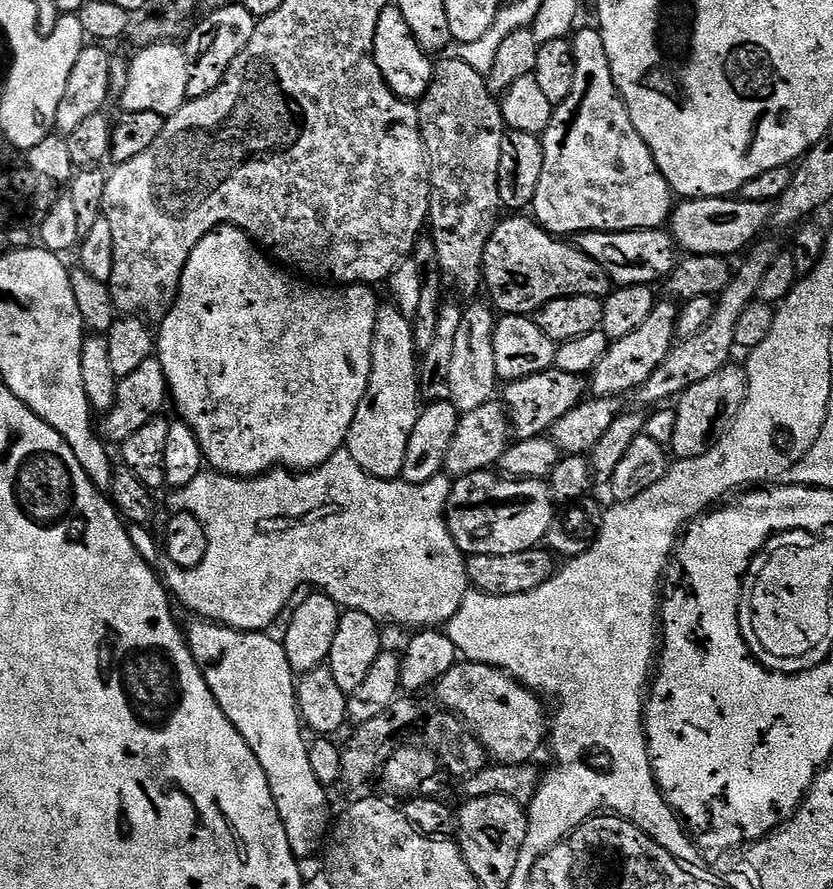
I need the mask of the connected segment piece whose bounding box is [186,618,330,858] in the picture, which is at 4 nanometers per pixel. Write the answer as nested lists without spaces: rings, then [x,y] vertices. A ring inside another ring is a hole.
[[[199,618],[191,622],[186,628],[190,654],[222,714],[230,718],[234,730],[254,750],[254,758],[258,758],[258,766],[262,766],[270,782],[270,794],[274,794],[282,826],[286,826],[290,850],[297,858],[314,855],[316,843],[320,839],[321,843],[330,832],[328,796],[324,793],[325,785],[314,778],[314,769],[310,767],[309,741],[304,740],[306,732],[296,709],[297,677],[283,643],[268,636],[272,634],[267,631],[243,632]]]

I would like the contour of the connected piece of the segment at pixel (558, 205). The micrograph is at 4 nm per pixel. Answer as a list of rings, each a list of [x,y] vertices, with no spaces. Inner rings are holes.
[[[599,27],[575,29],[571,37],[572,53],[574,54],[574,86],[570,86],[570,94],[566,94],[566,102],[555,105],[550,118],[550,126],[542,134],[544,146],[544,161],[542,162],[542,178],[538,178],[538,190],[534,194],[530,205],[534,213],[534,219],[540,227],[547,232],[551,232],[557,238],[572,238],[582,232],[634,232],[641,228],[663,229],[669,223],[674,207],[674,193],[666,178],[658,170],[646,142],[634,130],[634,122],[630,122],[628,107],[624,104],[624,99],[620,97],[620,91],[616,89],[614,74],[610,70],[610,58],[606,58],[606,46],[602,42],[602,34]]]

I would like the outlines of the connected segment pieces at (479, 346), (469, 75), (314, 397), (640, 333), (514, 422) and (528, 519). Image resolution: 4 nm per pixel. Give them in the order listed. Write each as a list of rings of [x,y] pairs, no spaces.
[[[489,305],[468,306],[462,316],[461,325],[454,336],[453,357],[447,367],[445,384],[449,401],[456,411],[463,414],[489,403],[498,388],[498,374],[494,366],[493,330],[496,316]]]
[[[459,58],[444,60],[433,67],[432,81],[418,107],[432,187],[428,224],[436,247],[438,271],[462,295],[472,296],[481,291],[486,242],[490,242],[490,234],[494,234],[502,219],[498,162],[502,162],[504,116],[497,97],[490,94],[485,73],[466,66]]]
[[[221,226],[216,228],[190,254],[180,279],[180,289],[172,309],[158,324],[158,335],[154,340],[154,352],[166,374],[171,403],[176,403],[179,419],[190,426],[202,446],[202,454],[209,469],[226,476],[255,478],[273,470],[295,470],[310,472],[320,468],[335,452],[345,447],[348,431],[354,422],[358,402],[366,394],[372,361],[372,343],[378,301],[367,284],[346,284],[343,286],[317,286],[297,278],[291,271],[273,262],[250,239],[241,228]]]
[[[658,302],[654,310],[646,317],[646,322],[634,330],[634,334],[626,334],[626,338],[618,338],[609,343],[606,354],[602,354],[602,362],[594,366],[590,374],[590,392],[593,397],[598,396],[618,396],[625,397],[626,392],[640,388],[662,362],[672,353],[674,345],[677,343],[676,318],[678,308],[675,303]]]
[[[555,366],[530,378],[505,383],[502,403],[508,414],[510,432],[516,440],[525,440],[551,433],[554,422],[581,404],[586,396],[586,380],[578,374],[559,372]]]
[[[485,470],[466,474],[453,483],[446,515],[450,534],[465,557],[518,554],[545,543],[552,525],[554,501],[543,480],[510,480]]]

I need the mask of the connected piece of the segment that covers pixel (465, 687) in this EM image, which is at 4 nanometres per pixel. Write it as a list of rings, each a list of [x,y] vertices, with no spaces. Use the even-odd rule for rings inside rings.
[[[458,662],[436,683],[435,692],[435,703],[461,717],[475,733],[480,745],[487,750],[489,757],[494,758],[497,764],[527,764],[533,759],[532,755],[539,750],[540,743],[543,740],[545,743],[546,733],[550,728],[545,701],[537,693],[519,684],[513,676],[506,675],[498,668],[491,668],[485,664]]]

